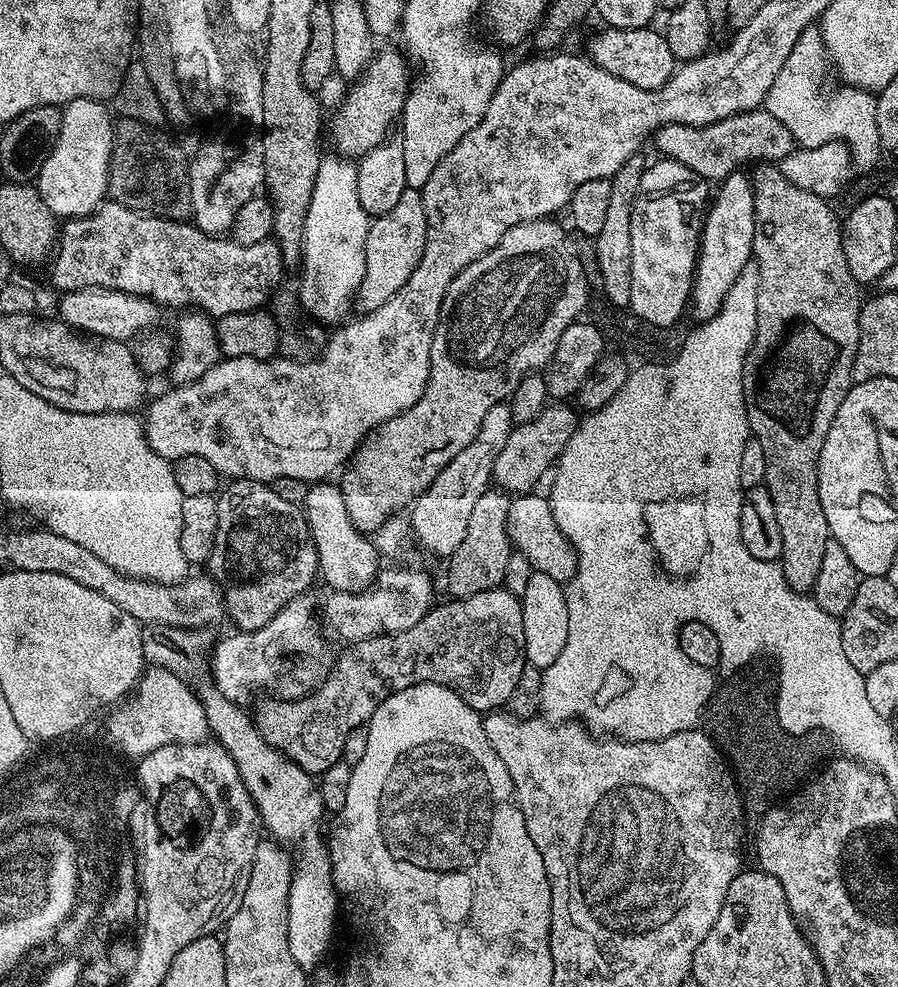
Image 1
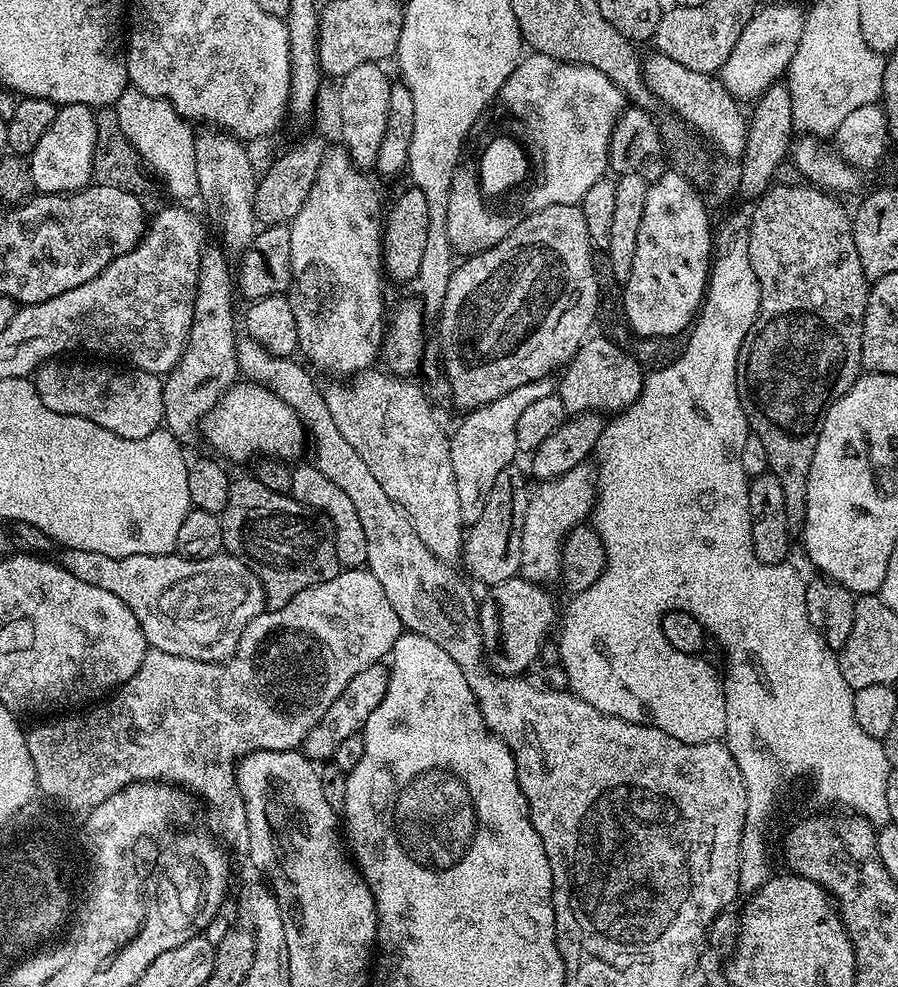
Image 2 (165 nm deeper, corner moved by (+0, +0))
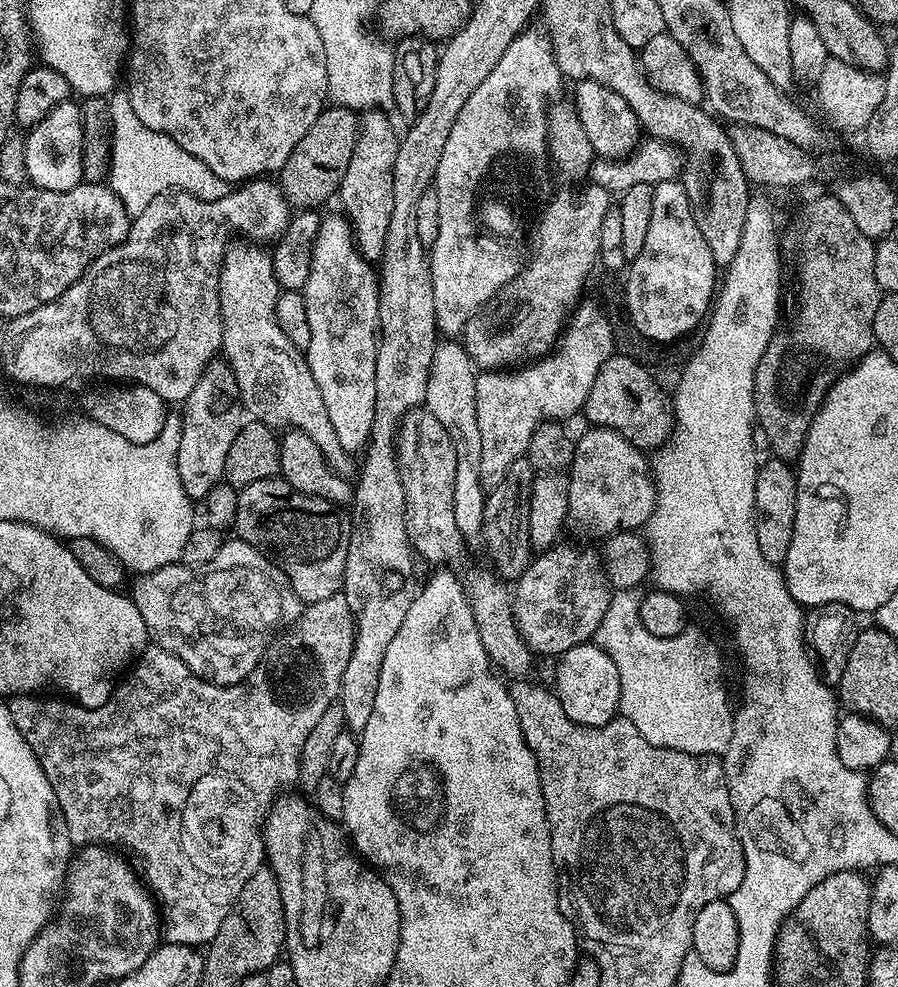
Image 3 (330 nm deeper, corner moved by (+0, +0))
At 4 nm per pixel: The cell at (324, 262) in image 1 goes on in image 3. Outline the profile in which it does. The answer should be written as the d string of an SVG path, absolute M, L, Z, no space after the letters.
M325 215L321 219L318 238L312 247L312 273L308 275L308 281L304 284L302 291L306 302L306 318L310 321L310 346L306 350L310 374L314 374L314 382L318 382L318 390L322 393L322 402L326 402L326 414L330 414L330 422L334 426L334 434L338 434L338 442L350 454L363 453L367 449L368 441L372 439L372 427L374 426L374 382L376 381L376 346L380 323L380 288L373 265L365 260L360 249L356 247L356 237L352 235L352 225L349 224L347 216Z

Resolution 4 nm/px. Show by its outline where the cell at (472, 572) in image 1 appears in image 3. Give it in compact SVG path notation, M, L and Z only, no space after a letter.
M521 458L514 462L514 466L510 466L510 470L506 470L506 478L502 478L502 482L498 482L498 486L494 486L487 493L482 544L488 547L488 554L497 568L495 571L508 582L519 580L534 559L528 529L533 479L534 471L530 462Z

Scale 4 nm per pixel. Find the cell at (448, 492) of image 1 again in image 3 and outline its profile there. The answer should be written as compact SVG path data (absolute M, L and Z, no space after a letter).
M581 302L571 309L570 319L567 321L556 347L552 349L550 354L545 355L543 358L533 359L531 362L525 363L515 370L484 370L477 375L476 405L478 406L478 431L482 433L481 485L483 488L490 490L494 486L498 486L498 482L502 482L502 478L506 478L506 470L510 470L510 466L514 466L514 462L525 455L527 447L530 446L530 438L534 434L534 430L538 430L540 424L545 424L548 420L555 420L557 422L567 421L567 416L572 416L575 412L577 415L583 409L586 398L590 394L590 386L594 386L594 378L598 378L598 370L602 370L602 366L608 361L608 357L613 355L612 338L610 322L606 318L603 307L596 302L593 302L593 304Z

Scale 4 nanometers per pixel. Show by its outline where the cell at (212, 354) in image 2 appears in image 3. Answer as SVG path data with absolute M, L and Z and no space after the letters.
M223 359L212 360L198 378L194 390L182 401L184 412L179 413L182 438L178 442L178 478L182 478L182 490L186 490L189 501L202 502L214 486L224 480L226 454L238 430L246 423L246 413L240 403L238 382L232 369Z

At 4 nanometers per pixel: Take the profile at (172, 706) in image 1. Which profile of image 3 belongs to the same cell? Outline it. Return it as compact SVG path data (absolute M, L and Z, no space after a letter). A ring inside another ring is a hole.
M341 594L322 598L322 602L307 605L301 611L300 617L296 619L294 627L277 635L267 645L263 658L260 659L256 669L250 673L246 683L243 684L223 686L213 684L210 680L195 676L174 654L155 646L149 646L135 661L136 677L132 676L127 687L120 688L115 699L112 699L107 707L100 708L97 712L90 713L76 708L60 707L58 699L54 704L40 705L32 702L32 695L13 696L7 701L14 726L22 734L22 738L27 737L32 747L39 752L44 768L47 768L48 776L51 777L52 784L55 784L56 792L59 792L60 809L73 845L119 846L121 849L129 848L130 851L140 855L138 868L149 893L158 901L158 911L162 917L162 936L167 943L189 946L208 945L214 938L214 934L218 934L218 926L222 926L222 918L226 918L226 914L230 914L230 910L234 906L242 886L246 886L250 874L257 872L265 863L264 833L261 828L267 817L268 809L271 808L277 793L287 789L284 788L287 784L295 785L299 781L302 746L306 746L306 737L310 735L310 730L314 730L318 718L322 718L323 712L331 704L337 703L342 686L342 674L346 674L346 662L350 662L355 637L356 623L346 598ZM216 775L224 776L224 796L216 796ZM235 780L248 791L245 796L236 796Z

